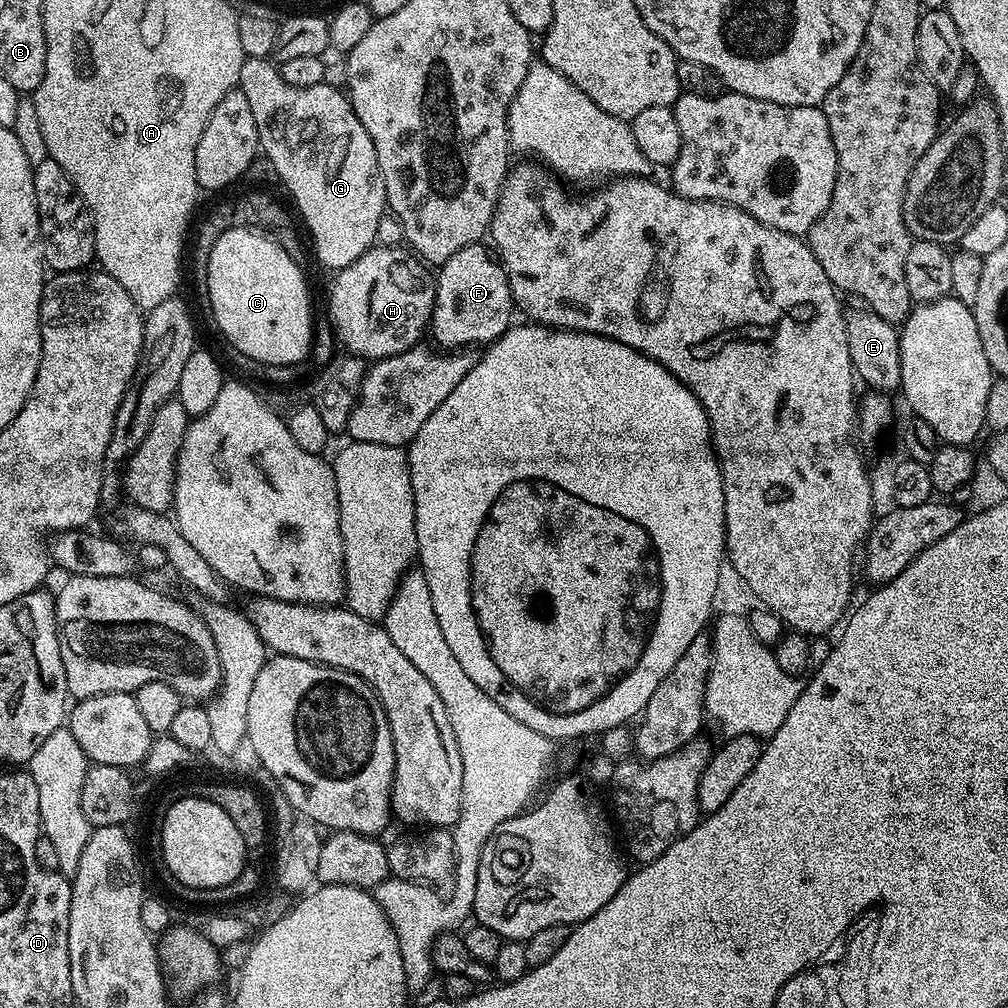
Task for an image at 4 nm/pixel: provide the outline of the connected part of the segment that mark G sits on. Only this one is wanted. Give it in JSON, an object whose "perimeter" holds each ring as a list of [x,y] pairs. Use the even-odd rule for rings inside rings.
{"perimeter":[[[253,56],[247,57],[242,62],[238,91],[246,94],[246,98],[250,101],[250,111],[254,113],[254,122],[258,122],[260,152],[267,156],[270,162],[274,162],[274,170],[278,170],[278,178],[282,188],[285,188],[292,195],[292,200],[296,203],[296,208],[300,211],[300,216],[304,219],[304,224],[308,227],[308,232],[312,235],[313,242],[316,243],[317,258],[326,267],[332,268],[331,270],[345,268],[354,263],[358,258],[362,258],[362,254],[366,254],[369,248],[377,243],[376,235],[380,232],[380,219],[383,218],[384,212],[386,216],[388,199],[384,189],[384,179],[378,166],[378,154],[374,154],[374,142],[370,142],[370,134],[366,134],[366,126],[362,126],[362,122],[358,122],[347,95],[339,87],[327,83],[311,84],[308,88],[294,86],[282,78],[279,67],[271,59],[254,58]]]}

